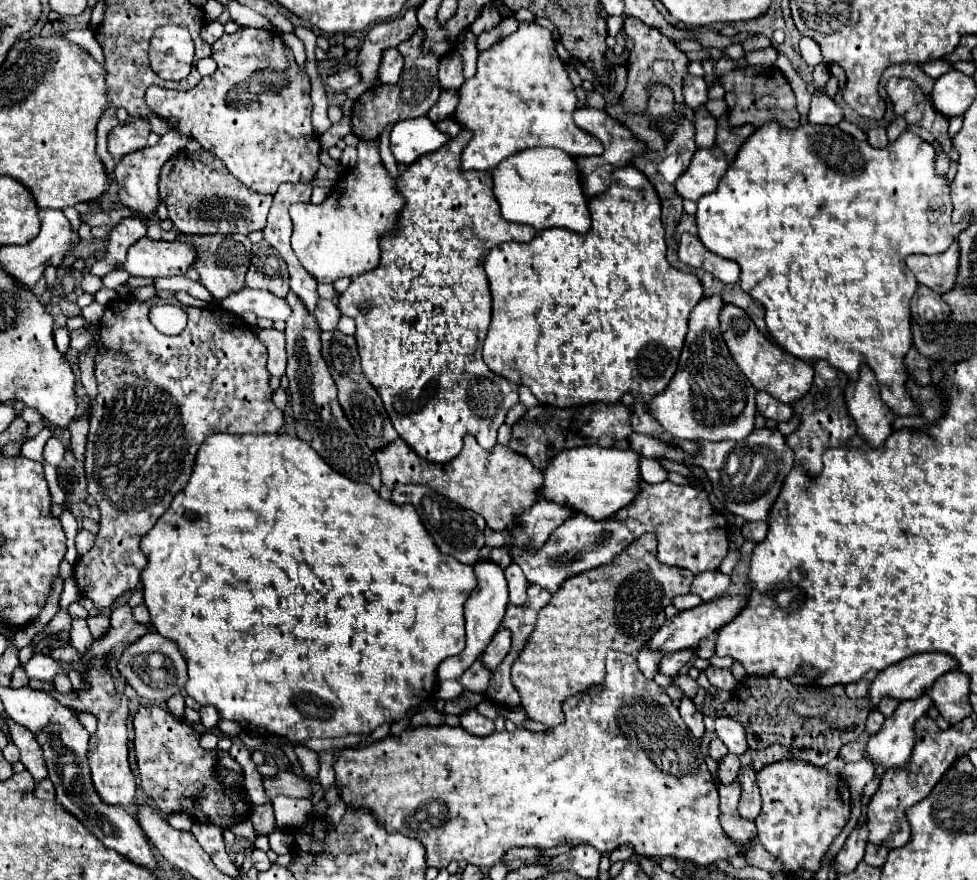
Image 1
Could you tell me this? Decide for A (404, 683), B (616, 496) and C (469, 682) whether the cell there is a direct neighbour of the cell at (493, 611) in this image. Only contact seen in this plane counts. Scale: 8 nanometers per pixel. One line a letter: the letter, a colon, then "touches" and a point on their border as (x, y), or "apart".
A: touches (464, 624)
B: apart
C: touches (466, 670)

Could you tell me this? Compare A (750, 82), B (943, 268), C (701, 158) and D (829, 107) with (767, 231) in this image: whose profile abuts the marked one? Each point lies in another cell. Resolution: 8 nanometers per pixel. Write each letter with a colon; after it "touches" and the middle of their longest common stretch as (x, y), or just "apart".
A: touches (779, 125)
B: touches (924, 253)
C: touches (717, 186)
D: touches (822, 124)

